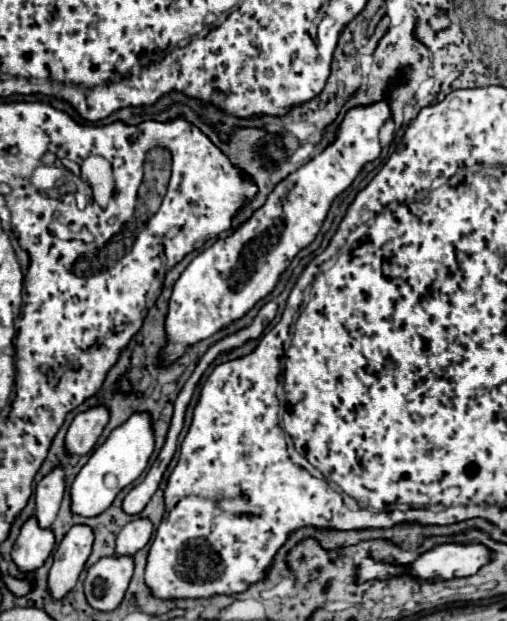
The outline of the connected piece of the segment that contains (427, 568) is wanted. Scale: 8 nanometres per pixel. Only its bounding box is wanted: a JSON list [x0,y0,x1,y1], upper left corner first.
[409,545,489,581]

